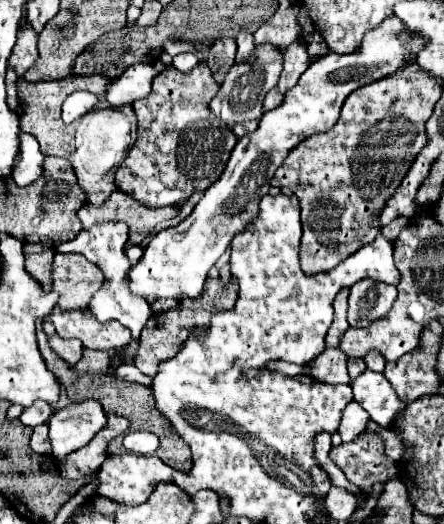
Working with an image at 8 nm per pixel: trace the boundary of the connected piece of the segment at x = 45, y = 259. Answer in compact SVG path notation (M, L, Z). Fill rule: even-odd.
M26 243L23 248L26 257L26 271L38 279L44 291L52 291L52 261L56 251L48 245Z

